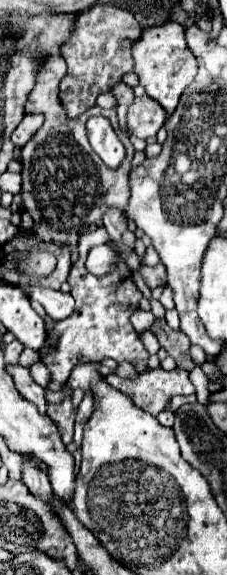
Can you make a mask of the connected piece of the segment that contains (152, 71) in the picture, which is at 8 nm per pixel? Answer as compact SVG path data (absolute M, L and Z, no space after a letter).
M170 21L160 27L144 29L140 41L136 41L136 45L132 47L132 59L134 59L134 73L138 75L140 85L170 115L176 109L180 95L194 81L196 71L198 71L196 59L192 57L188 45L186 45L184 27Z

